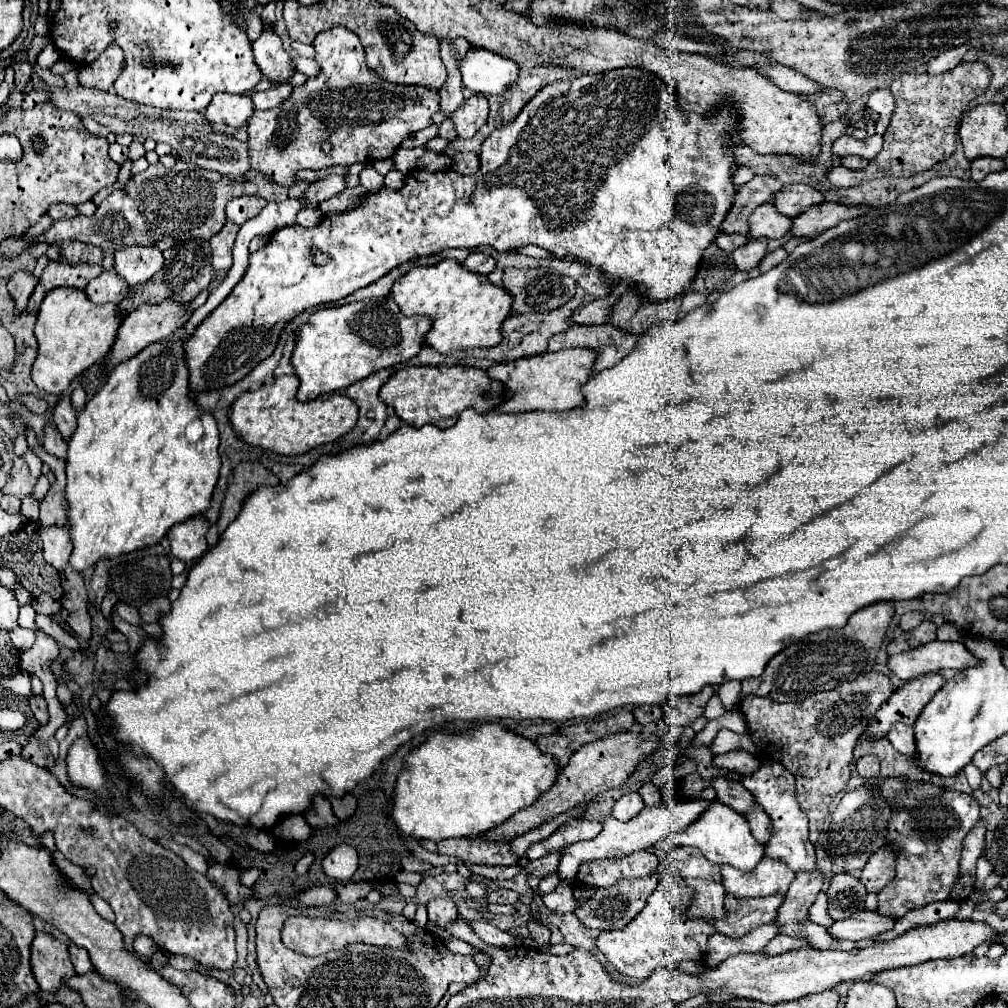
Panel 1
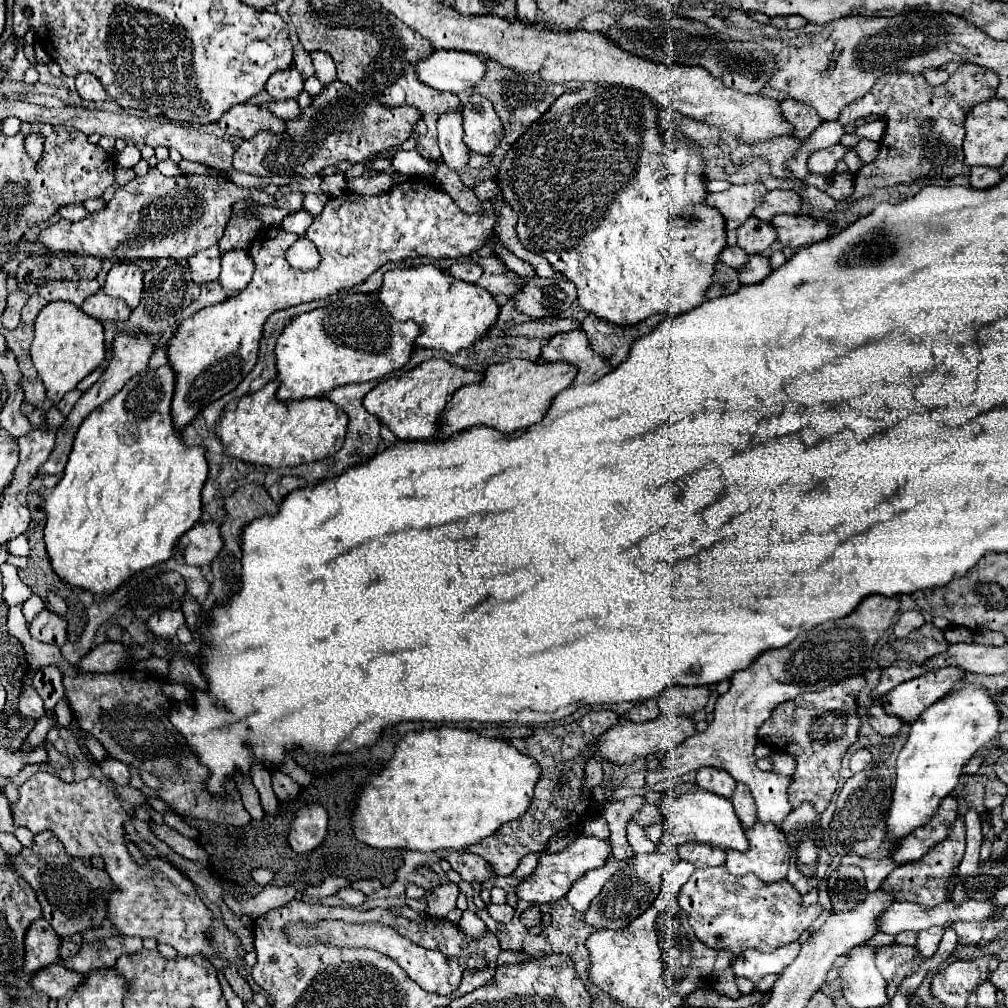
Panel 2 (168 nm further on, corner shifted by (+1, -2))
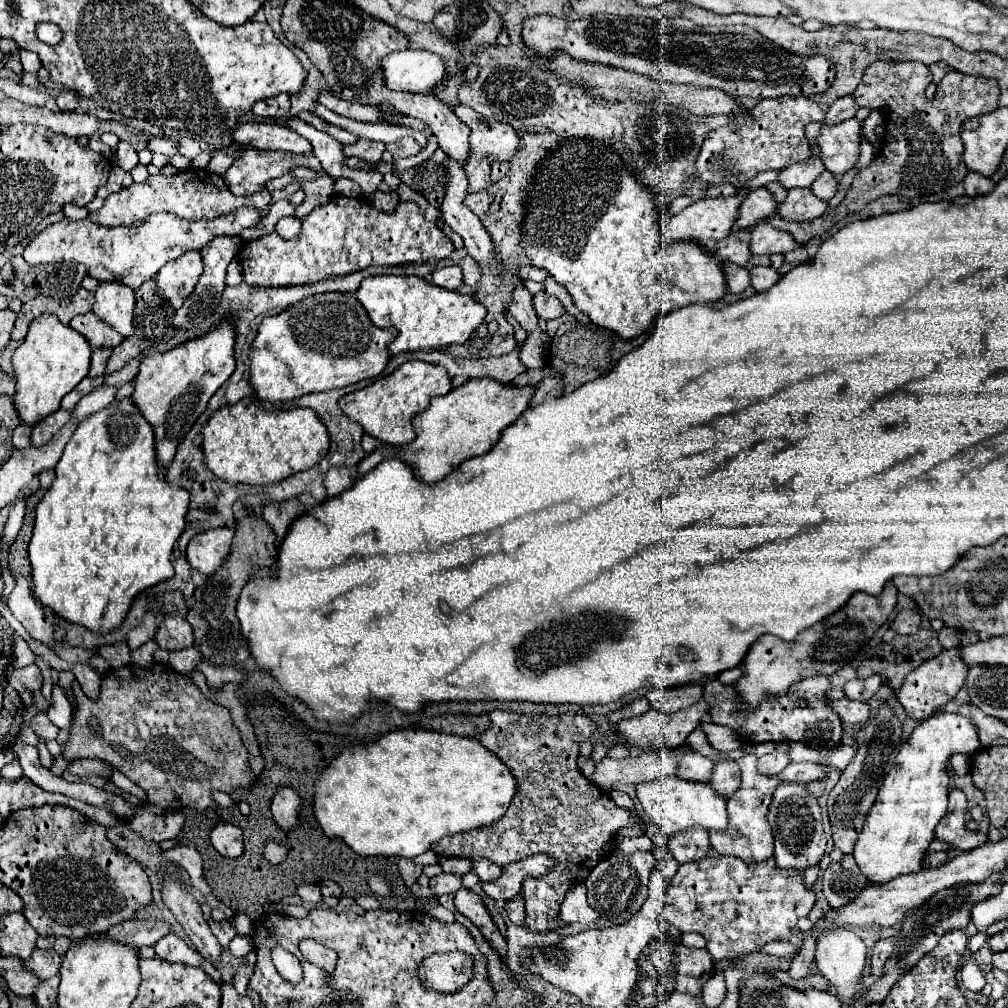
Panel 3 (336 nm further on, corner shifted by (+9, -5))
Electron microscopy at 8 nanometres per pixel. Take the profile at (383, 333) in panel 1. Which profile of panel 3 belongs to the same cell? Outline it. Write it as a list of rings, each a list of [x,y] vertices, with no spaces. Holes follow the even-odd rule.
[[[355,293],[311,295],[259,323],[249,351],[249,381],[255,397],[265,403],[349,387],[363,379],[373,379],[385,369],[389,361],[387,343],[395,337],[397,329],[379,329],[369,323]]]

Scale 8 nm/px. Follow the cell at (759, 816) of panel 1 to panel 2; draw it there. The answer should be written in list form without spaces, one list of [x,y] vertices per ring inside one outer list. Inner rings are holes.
[[[737,784],[737,792],[733,792],[731,802],[743,828],[751,828],[753,822],[757,822],[757,808],[753,804],[753,796],[749,796],[749,788],[745,788],[743,784]]]

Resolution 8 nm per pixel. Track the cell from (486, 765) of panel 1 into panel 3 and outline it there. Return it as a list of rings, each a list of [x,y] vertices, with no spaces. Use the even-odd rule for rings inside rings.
[[[399,729],[373,743],[343,749],[315,781],[313,813],[327,837],[341,839],[359,855],[413,859],[445,835],[497,821],[507,811],[515,791],[517,779],[513,779],[509,767],[477,739],[427,729]]]

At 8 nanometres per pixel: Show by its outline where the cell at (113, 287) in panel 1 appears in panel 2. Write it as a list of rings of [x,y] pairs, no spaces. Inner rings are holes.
[[[99,290],[97,294],[91,294],[83,306],[81,306],[89,316],[105,322],[105,320],[127,320],[131,308],[113,296],[107,296],[103,290]]]

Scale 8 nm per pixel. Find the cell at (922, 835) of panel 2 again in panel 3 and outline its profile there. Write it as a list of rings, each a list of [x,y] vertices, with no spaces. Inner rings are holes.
[[[953,789],[949,793],[949,811],[941,819],[935,831],[935,839],[951,843],[955,849],[973,851],[989,841],[989,835],[985,831],[969,831],[965,829],[965,809],[967,799],[961,789]]]

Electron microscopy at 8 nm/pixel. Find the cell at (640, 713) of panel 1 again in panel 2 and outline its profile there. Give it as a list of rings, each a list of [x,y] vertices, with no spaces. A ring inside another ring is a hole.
[[[645,700],[641,704],[637,704],[633,710],[629,710],[627,718],[631,722],[647,722],[647,720],[655,720],[659,716],[659,708],[657,708],[657,700]]]

